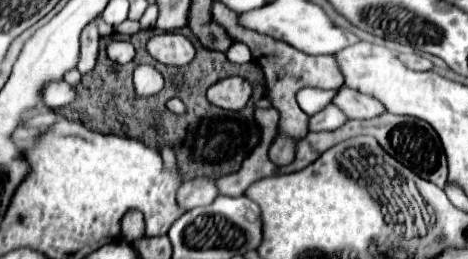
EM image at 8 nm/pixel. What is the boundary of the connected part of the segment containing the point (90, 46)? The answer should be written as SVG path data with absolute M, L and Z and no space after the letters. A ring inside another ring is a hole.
M92 21L86 25L80 37L80 59L76 65L80 73L88 73L94 67L98 57L98 39L100 39L100 33L96 29L96 21Z

